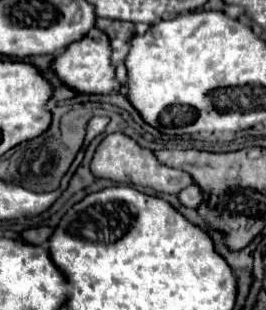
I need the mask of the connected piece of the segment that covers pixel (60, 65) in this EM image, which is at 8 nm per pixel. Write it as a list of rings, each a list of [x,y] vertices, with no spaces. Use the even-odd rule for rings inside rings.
[[[91,29],[83,39],[73,41],[71,45],[67,45],[67,49],[51,61],[51,69],[65,87],[69,87],[77,93],[87,93],[87,95],[109,93],[111,89],[119,87],[119,83],[115,81],[115,67],[111,65],[109,39],[99,29]]]

